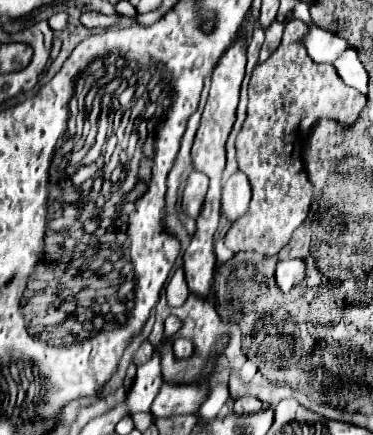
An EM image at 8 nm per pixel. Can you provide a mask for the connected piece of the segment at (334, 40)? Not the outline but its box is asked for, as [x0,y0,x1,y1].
[301,26,351,64]

